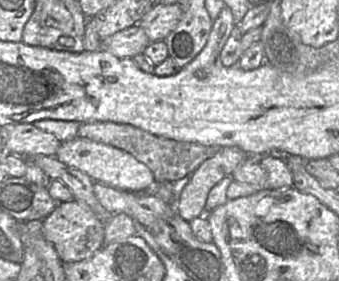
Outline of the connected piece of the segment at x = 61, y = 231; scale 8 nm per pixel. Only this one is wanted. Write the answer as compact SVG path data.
M74 198L57 204L56 208L42 220L42 231L63 263L78 262L90 257L103 246L105 235L104 221L88 206Z

